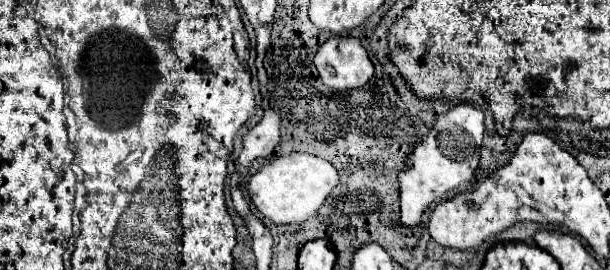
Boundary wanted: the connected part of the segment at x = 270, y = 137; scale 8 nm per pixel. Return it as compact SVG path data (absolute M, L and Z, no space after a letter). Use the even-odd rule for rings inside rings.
M266 108L264 118L244 136L244 152L240 156L240 172L246 172L252 160L262 156L272 156L276 144L280 142L280 116Z

